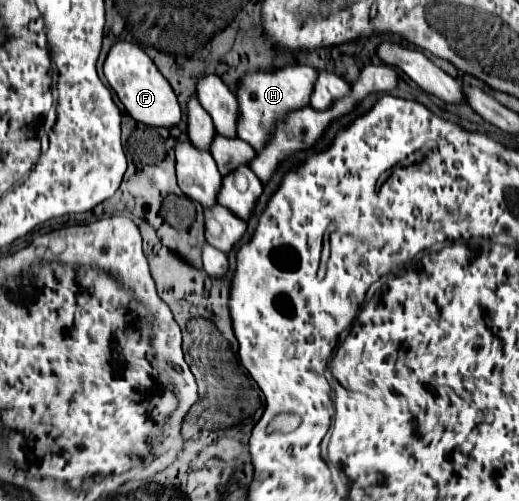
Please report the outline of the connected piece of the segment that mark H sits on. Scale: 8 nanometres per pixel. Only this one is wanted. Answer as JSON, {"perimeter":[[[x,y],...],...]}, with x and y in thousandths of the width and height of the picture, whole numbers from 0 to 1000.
{"perimeter":[[[549,132],[530,144],[495,140],[491,148],[476,148],[461,172],[461,271],[487,295],[511,295],[518,283],[518,255],[534,248],[534,232],[549,232],[557,224],[572,224],[572,216],[595,212],[595,192],[603,184],[603,168],[611,164],[611,140],[595,132]]]}

